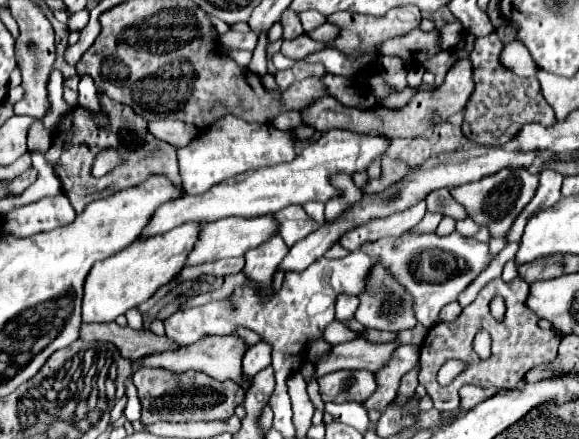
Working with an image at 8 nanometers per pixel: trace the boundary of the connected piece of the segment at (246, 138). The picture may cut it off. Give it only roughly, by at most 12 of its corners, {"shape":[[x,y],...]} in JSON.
{"shape":[[227,115],[177,149],[185,193],[295,159],[291,131]]}

